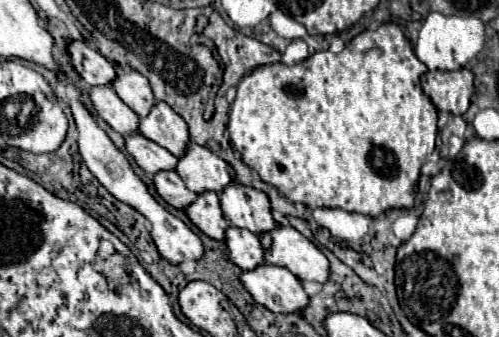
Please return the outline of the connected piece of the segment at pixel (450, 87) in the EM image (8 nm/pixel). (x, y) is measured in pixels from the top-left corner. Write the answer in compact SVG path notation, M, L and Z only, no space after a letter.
M469 69L427 71L421 77L421 87L439 111L463 115L473 95L473 73Z

